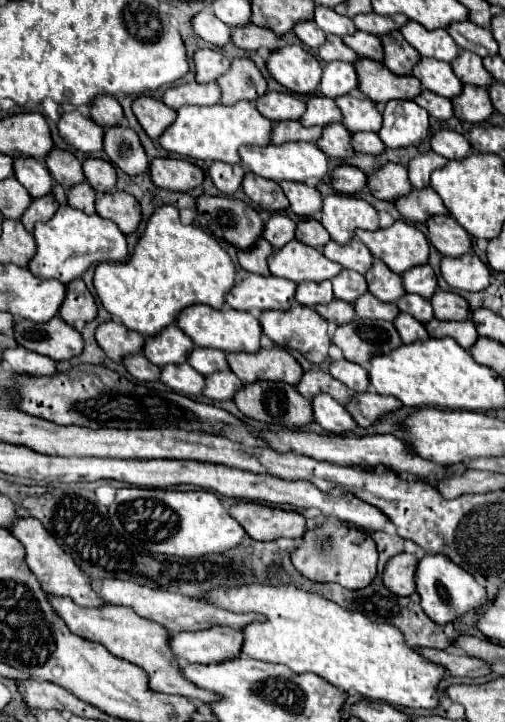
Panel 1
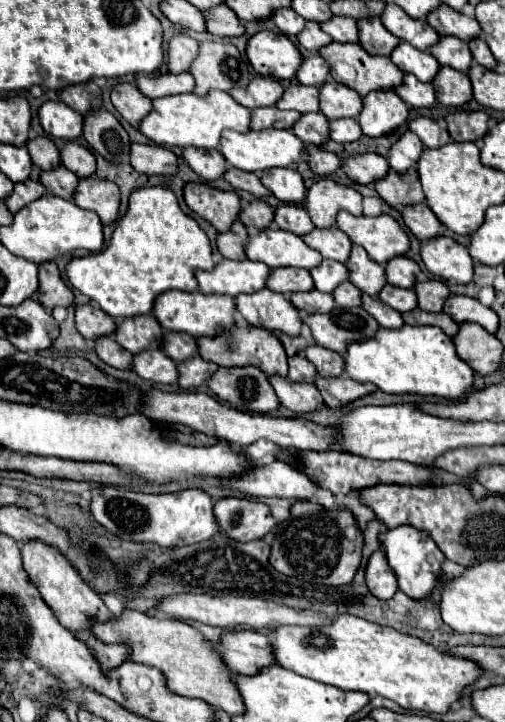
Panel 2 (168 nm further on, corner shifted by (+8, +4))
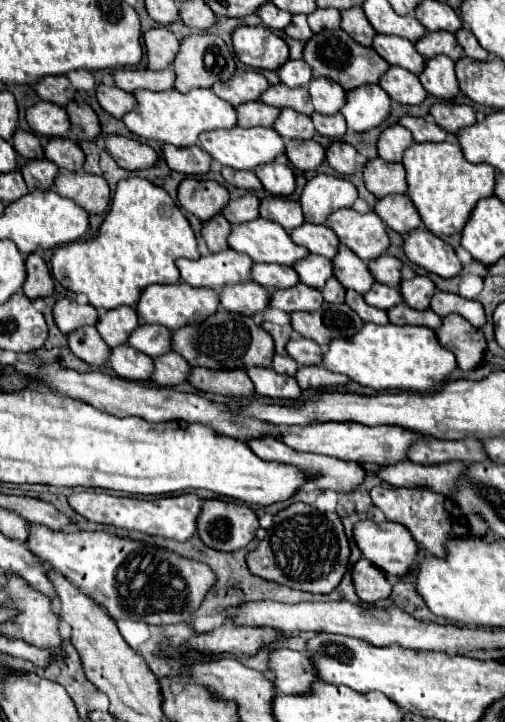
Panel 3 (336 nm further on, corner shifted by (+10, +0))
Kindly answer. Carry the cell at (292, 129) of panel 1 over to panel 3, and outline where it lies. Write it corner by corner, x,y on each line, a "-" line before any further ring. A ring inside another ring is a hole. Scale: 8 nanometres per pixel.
247,102
243,106
237,106
237,116
239,116
239,126
241,128
255,128
255,126
265,126
271,128
273,122
277,120
277,114
281,110
267,106
263,102

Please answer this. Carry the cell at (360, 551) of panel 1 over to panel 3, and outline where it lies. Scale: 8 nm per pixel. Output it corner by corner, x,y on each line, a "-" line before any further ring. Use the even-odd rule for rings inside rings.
295,502
273,516
273,526
267,530
259,548
247,554
247,564
253,574
271,582
313,594
329,594
343,580
349,556
351,548
341,516
337,512
319,512
309,504

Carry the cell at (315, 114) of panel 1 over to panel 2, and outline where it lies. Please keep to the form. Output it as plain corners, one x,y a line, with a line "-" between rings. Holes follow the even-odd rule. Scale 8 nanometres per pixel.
293,84
293,86
285,88
283,96
277,102
277,108
297,110
299,114
319,112
319,88
317,86

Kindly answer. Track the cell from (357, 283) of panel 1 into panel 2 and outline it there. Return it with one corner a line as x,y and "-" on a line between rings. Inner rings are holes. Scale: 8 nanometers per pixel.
323,260
319,266
309,270
319,292
331,292
343,280
347,280
347,268
335,260

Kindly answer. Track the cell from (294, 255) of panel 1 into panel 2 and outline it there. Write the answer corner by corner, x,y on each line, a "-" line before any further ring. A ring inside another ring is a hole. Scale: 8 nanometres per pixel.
265,228
253,232
245,244
245,252
249,260
265,262
269,268
293,266
311,270
319,266
319,260
323,260
301,240
301,236
279,228

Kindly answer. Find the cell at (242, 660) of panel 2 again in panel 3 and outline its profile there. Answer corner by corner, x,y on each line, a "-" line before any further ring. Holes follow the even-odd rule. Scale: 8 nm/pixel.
289,648
273,650
267,658
265,676
275,684
277,694
301,694
307,692
311,682
317,680
315,668
303,652

